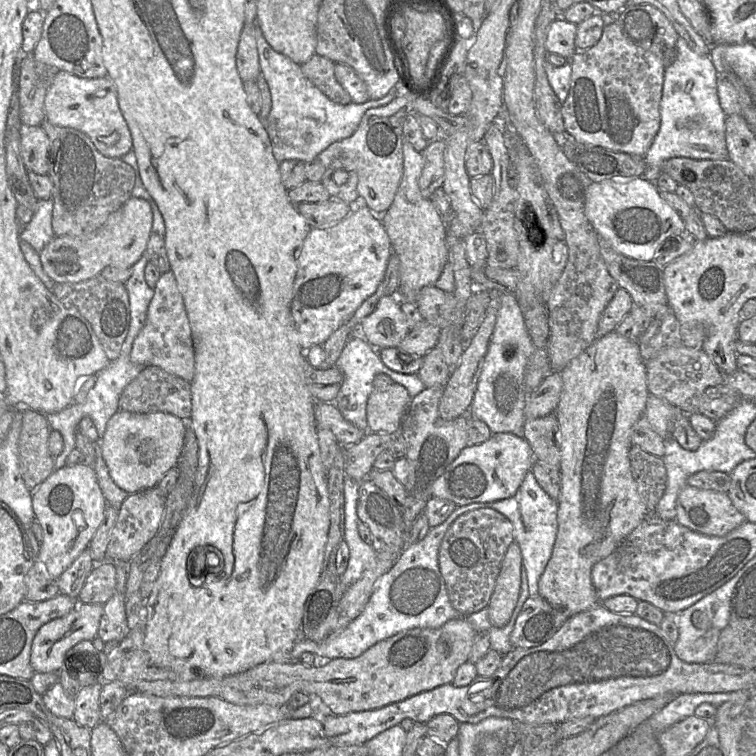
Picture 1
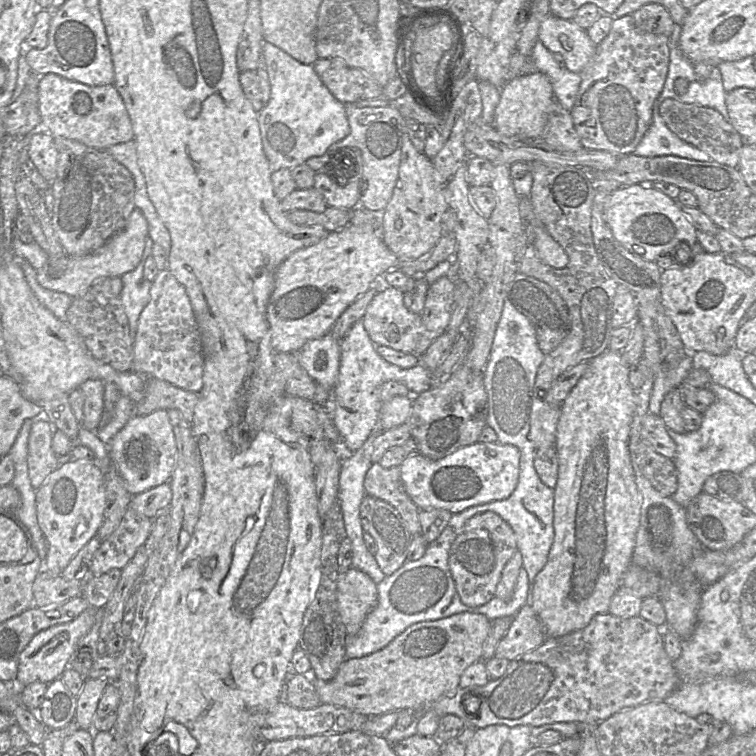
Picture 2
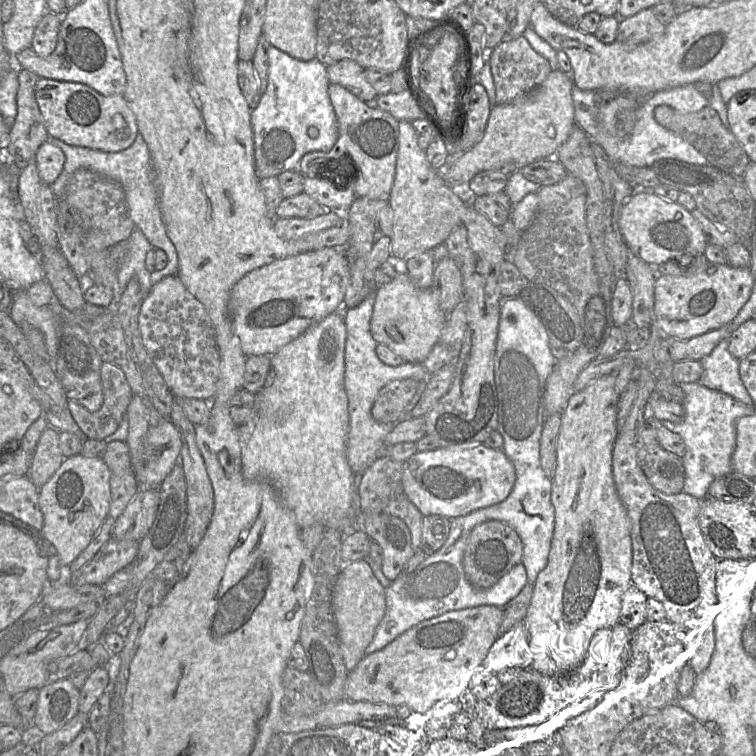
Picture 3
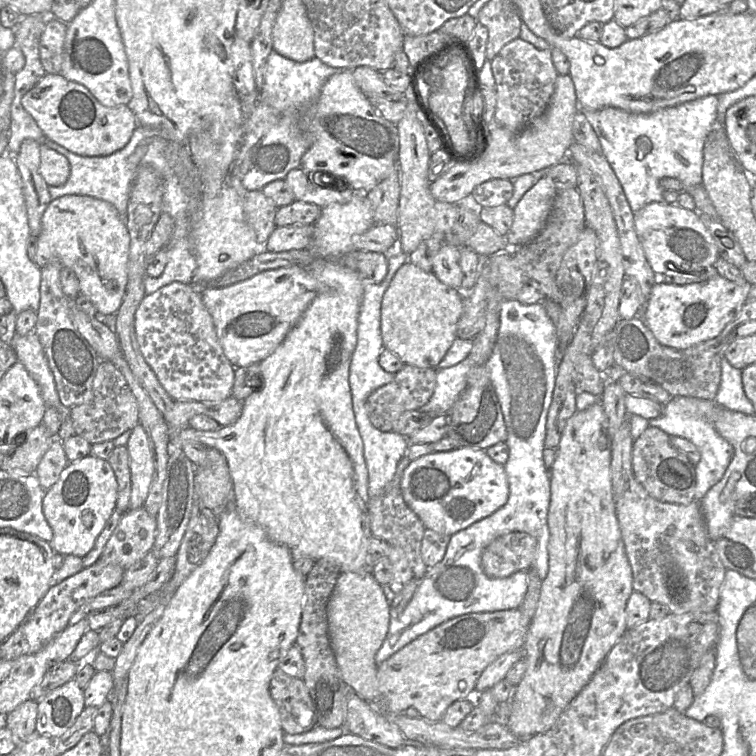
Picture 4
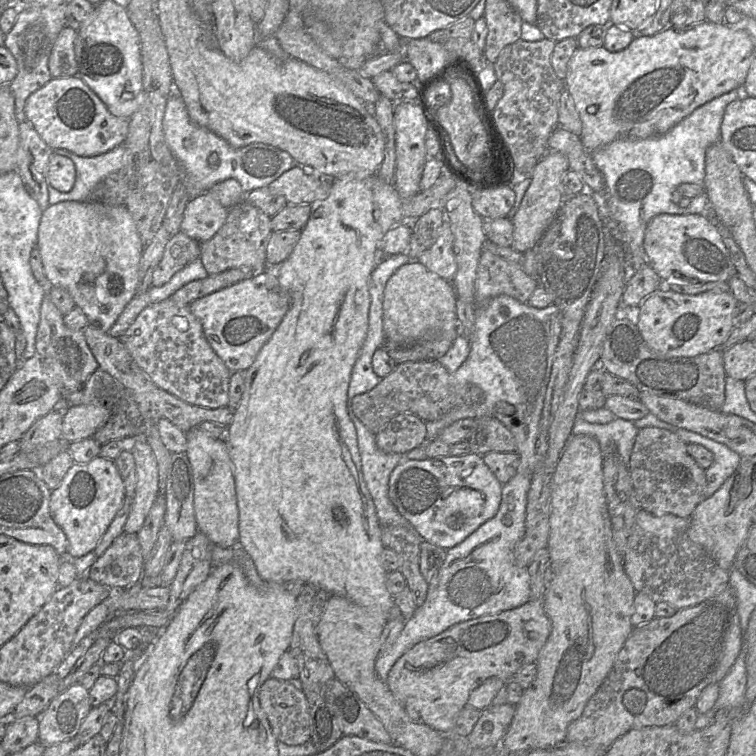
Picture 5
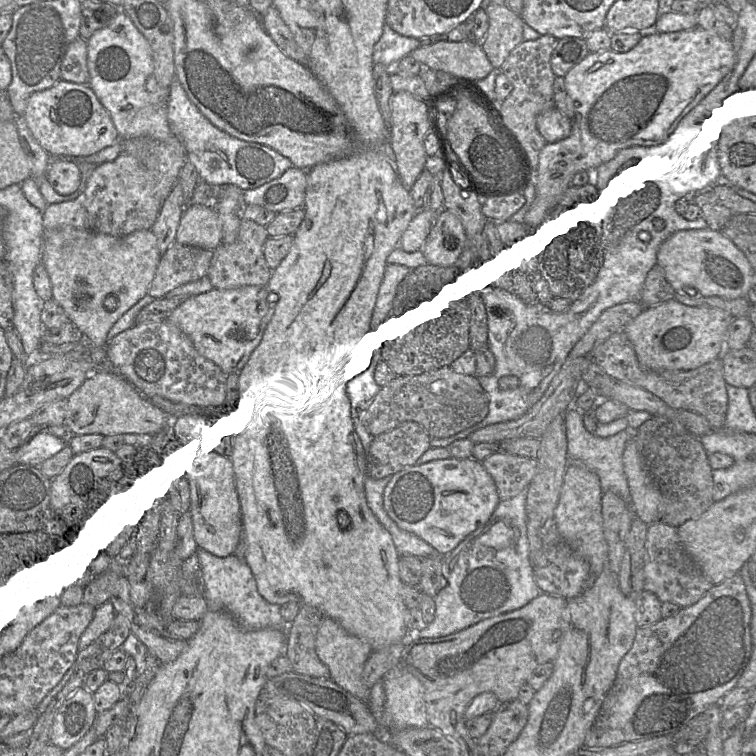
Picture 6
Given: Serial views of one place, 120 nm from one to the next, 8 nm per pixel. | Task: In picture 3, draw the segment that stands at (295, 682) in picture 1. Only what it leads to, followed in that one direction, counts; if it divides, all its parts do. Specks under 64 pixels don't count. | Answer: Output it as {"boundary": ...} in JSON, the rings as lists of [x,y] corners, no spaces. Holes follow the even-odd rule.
{"boundary":[[[482,606],[449,612],[415,625],[383,649],[364,656],[352,671],[347,672],[345,699],[374,708],[393,709],[399,713],[414,712],[417,716],[430,717],[438,702],[458,699],[467,689],[472,676],[483,668],[491,648],[501,636],[503,619],[503,608]]]}

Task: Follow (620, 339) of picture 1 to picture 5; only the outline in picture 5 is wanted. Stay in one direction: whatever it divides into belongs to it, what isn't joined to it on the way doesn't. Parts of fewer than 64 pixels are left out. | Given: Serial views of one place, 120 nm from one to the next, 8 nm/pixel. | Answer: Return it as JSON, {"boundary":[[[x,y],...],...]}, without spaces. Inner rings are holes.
{"boundary":[[[588,435],[572,436],[556,466],[552,477],[551,487],[551,515],[550,515],[550,532],[547,544],[550,557],[550,566],[553,571],[553,579],[546,586],[546,592],[543,596],[543,607],[546,615],[551,621],[551,633],[540,650],[536,660],[537,675],[532,684],[524,689],[519,703],[516,705],[516,711],[509,729],[502,740],[502,747],[507,752],[515,752],[530,749],[546,749],[566,740],[566,733],[569,724],[576,720],[583,712],[588,700],[595,694],[600,685],[603,683],[610,670],[612,669],[617,655],[623,647],[625,641],[632,633],[634,626],[631,623],[633,613],[634,599],[636,590],[625,572],[623,565],[623,555],[616,547],[613,539],[611,519],[607,509],[607,502],[603,485],[603,452],[598,441]]]}

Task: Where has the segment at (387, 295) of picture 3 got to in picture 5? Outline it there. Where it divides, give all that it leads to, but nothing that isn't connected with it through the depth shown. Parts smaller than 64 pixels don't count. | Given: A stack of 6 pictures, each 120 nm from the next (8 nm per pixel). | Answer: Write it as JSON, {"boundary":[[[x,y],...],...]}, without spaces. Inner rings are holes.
{"boundary":[[[417,260],[399,267],[387,281],[383,297],[383,330],[388,344],[409,346],[426,342],[431,350],[431,359],[438,360],[450,349],[455,338],[460,334],[460,323],[457,318],[457,294],[451,281],[439,277],[428,270]]]}

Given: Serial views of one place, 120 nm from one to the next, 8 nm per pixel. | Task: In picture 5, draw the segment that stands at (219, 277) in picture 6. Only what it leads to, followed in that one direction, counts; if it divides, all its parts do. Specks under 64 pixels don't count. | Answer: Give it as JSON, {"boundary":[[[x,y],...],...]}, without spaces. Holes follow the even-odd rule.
{"boundary":[[[246,199],[228,209],[227,218],[218,232],[200,243],[202,264],[208,275],[215,275],[232,268],[248,267],[252,276],[267,269],[266,248],[272,234],[271,217]]]}

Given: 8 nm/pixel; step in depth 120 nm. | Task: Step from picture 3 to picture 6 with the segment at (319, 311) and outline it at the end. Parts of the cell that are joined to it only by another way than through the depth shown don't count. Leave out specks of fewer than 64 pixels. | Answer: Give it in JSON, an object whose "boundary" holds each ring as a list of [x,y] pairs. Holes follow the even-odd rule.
{"boundary":[[[242,286],[235,289],[213,289],[188,297],[167,318],[192,341],[204,358],[226,381],[238,379],[264,333],[263,316],[267,312],[267,288]]]}

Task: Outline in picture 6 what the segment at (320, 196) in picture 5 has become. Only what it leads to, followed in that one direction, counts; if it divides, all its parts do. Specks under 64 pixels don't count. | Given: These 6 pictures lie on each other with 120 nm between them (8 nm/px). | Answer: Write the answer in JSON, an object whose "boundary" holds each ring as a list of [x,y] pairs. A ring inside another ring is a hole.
{"boundary":[[[296,167],[257,188],[243,191],[244,204],[256,204],[275,213],[302,208],[305,202],[307,171]]]}

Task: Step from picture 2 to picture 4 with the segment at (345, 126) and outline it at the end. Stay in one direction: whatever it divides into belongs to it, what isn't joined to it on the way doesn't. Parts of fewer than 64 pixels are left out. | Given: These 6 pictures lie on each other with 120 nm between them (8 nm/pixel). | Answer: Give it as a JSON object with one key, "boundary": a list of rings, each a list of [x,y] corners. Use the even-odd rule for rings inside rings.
{"boundary":[[[274,50],[270,52],[263,88],[255,108],[245,118],[244,134],[230,168],[231,176],[239,179],[245,190],[262,190],[268,183],[285,179],[292,169],[300,167],[301,158],[312,143],[301,129],[300,113],[318,99],[325,82],[340,71],[316,57],[299,63]]]}

